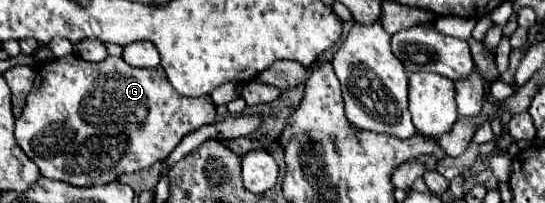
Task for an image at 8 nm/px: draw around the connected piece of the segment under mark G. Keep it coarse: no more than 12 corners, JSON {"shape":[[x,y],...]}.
{"shape":[[38,67],[16,141],[46,179],[106,185],[214,123],[162,67]]}

